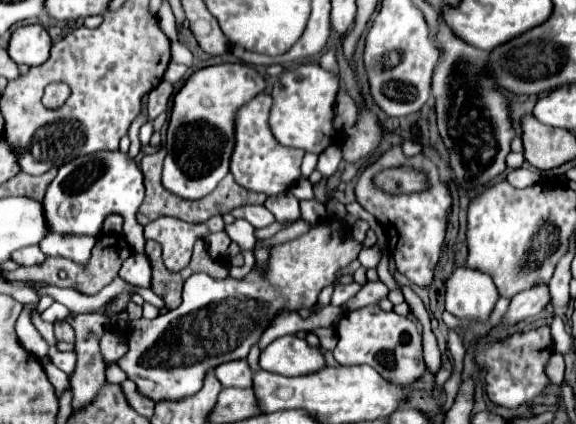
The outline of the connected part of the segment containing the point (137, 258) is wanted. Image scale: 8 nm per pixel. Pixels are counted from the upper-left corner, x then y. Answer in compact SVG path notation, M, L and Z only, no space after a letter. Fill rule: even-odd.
M133 251L121 265L121 271L119 275L135 285L135 287L149 287L149 281L151 281L151 267L149 267L149 261L145 257L145 253L137 253Z

